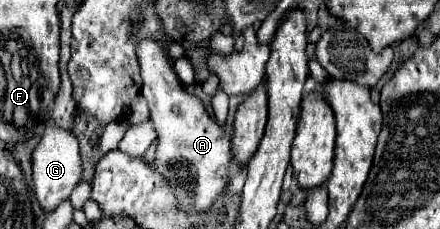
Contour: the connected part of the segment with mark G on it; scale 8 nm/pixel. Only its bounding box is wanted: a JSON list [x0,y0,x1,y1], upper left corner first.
[31,125,81,211]

